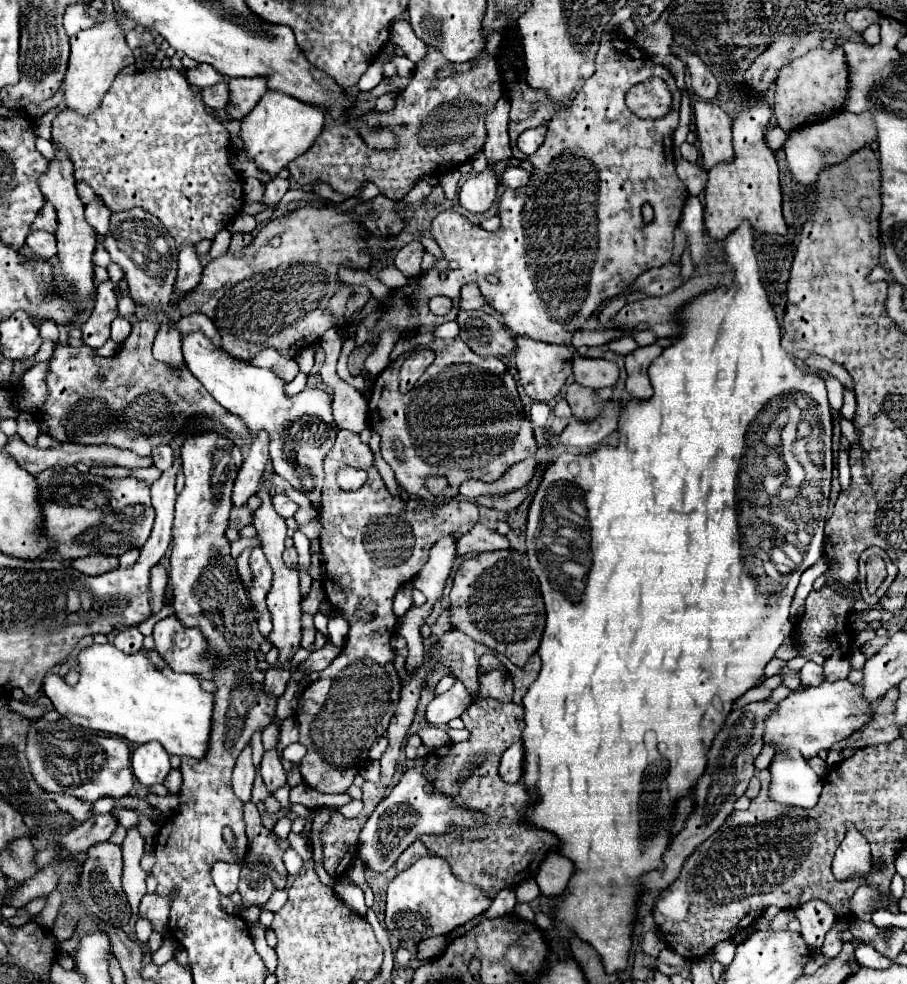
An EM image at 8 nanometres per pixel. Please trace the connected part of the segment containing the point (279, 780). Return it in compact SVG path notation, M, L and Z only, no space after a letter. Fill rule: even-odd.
M278 747L264 751L264 757L262 757L262 779L264 779L266 787L268 787L272 793L274 793L280 785L286 783L286 771L284 771L284 767L282 767Z

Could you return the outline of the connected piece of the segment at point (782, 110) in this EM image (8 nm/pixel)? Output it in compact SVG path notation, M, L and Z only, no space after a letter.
M840 47L832 51L812 49L778 71L774 95L776 121L784 131L792 131L804 127L814 117L818 119L830 113L838 113L844 105L846 91L848 91L848 67L844 51Z

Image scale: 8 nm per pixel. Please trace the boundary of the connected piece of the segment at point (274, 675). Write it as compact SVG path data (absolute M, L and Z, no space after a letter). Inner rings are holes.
M276 665L270 671L266 671L266 687L268 687L268 691L272 691L274 697L284 695L288 679L290 679L290 671L278 671Z

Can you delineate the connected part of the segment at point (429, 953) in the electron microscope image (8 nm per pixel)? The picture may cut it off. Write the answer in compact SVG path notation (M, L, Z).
M430 937L430 939L424 939L422 943L418 943L418 953L416 957L418 959L432 959L434 955L440 955L440 951L446 949L448 945L448 937Z

